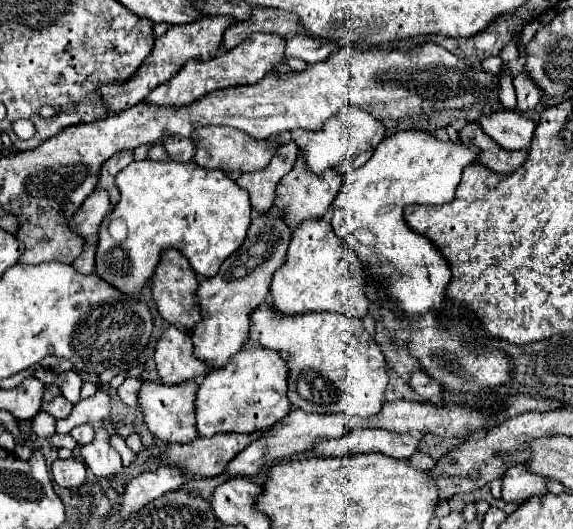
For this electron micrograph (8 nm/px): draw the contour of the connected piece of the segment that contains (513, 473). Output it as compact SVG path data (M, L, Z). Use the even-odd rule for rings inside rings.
M518 464L506 470L506 476L502 478L502 494L546 494L546 484L546 478L532 474L524 464Z

